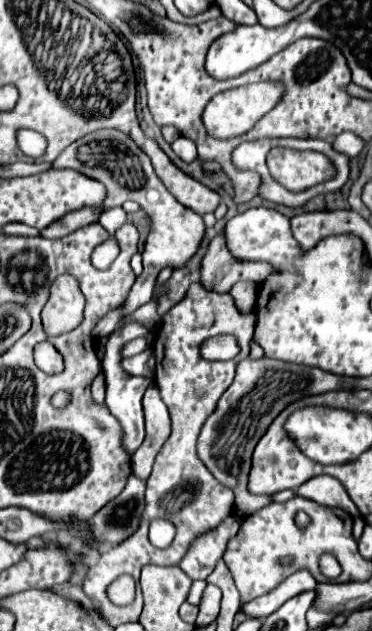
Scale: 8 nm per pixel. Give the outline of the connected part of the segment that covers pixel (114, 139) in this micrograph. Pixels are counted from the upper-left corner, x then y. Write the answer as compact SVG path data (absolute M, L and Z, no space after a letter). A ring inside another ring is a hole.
M102 129L102 131L94 131L88 133L84 139L76 139L72 145L68 145L58 159L52 163L52 167L56 169L74 169L90 179L100 181L106 187L106 201L104 205L122 205L124 201L132 199L136 201L146 213L150 213L152 219L152 227L150 233L146 237L144 243L144 251L142 251L142 263L144 263L144 271L142 275L136 277L136 283L132 285L128 299L112 309L94 329L94 337L102 339L108 333L112 333L112 329L116 329L116 325L132 315L140 305L148 303L152 299L152 285L158 277L158 273L162 271L162 267L172 267L178 269L182 267L200 247L202 235L206 231L206 225L202 221L202 215L194 213L192 209L184 207L182 203L178 203L172 193L164 187L164 183L158 179L150 157L122 131L118 129Z

